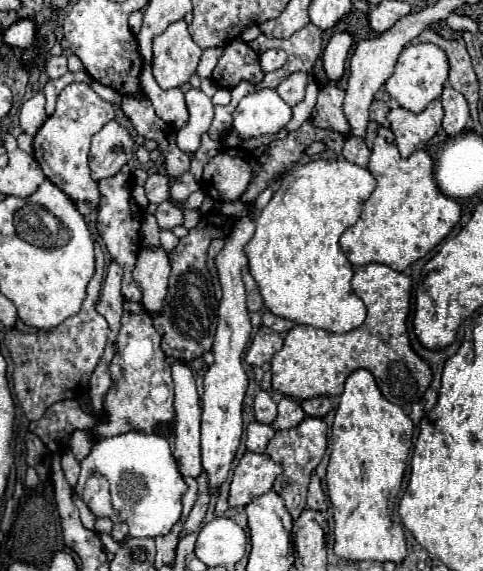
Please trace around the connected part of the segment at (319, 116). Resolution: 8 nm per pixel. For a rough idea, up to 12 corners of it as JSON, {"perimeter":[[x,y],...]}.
{"perimeter":[[323,87],[311,122],[349,134],[343,112],[345,90]]}

